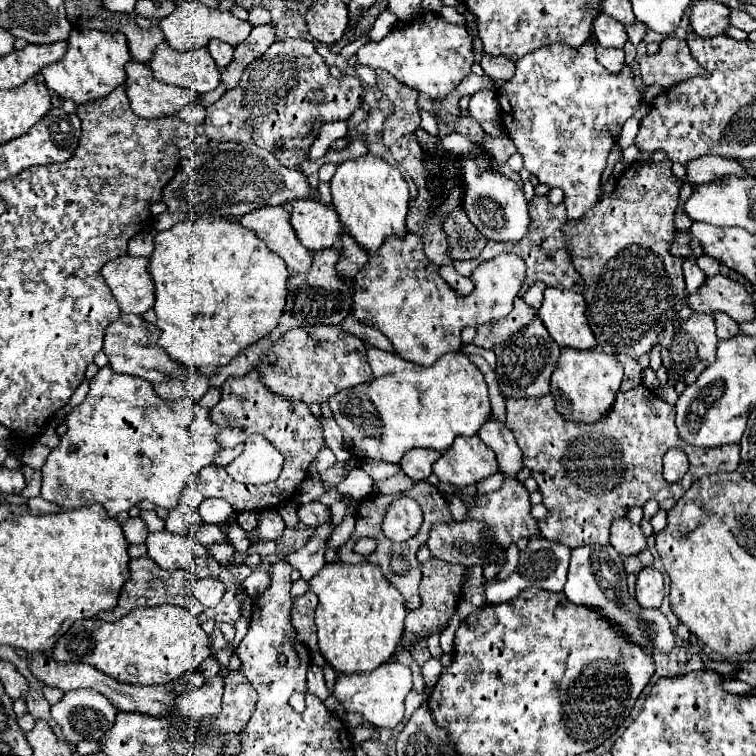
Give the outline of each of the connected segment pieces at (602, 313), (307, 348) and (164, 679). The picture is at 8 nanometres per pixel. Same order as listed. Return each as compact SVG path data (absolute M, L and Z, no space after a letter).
M669 160L631 164L623 176L617 180L617 186L611 194L603 196L595 208L587 212L577 224L563 224L565 250L571 256L575 270L585 282L585 302L589 326L597 338L597 346L603 352L609 348L653 348L659 340L659 332L667 324L667 318L673 318L681 304L685 304L685 278L681 272L683 258L675 258L669 252L669 244L675 236L673 214L679 202L681 180L673 176Z
M341 326L291 328L267 348L265 356L261 356L255 368L259 370L261 382L265 388L269 388L269 392L289 402L293 400L305 404L329 402L329 398L333 398L337 392L365 384L373 378L365 354L365 342L345 332Z
M151 606L137 608L117 622L103 622L97 618L77 620L65 632L55 650L57 662L85 662L99 672L125 684L155 686L169 684L195 672L205 658L211 656L207 646L209 636L201 630L199 620L181 606Z

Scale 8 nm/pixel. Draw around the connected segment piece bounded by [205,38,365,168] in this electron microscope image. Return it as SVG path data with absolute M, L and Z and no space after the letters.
M285 38L273 42L265 54L245 68L237 88L227 90L207 108L205 132L217 140L247 142L249 138L251 144L269 150L283 166L297 168L307 158L321 124L347 120L363 98L365 90L359 78L333 78L311 42Z

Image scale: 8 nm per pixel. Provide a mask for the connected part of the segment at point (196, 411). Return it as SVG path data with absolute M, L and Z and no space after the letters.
M107 364L91 378L91 388L87 398L73 408L65 422L69 426L67 434L61 438L59 446L51 450L43 470L41 498L59 504L65 510L101 504L111 518L119 512L129 512L141 500L149 500L159 508L173 510L177 506L181 490L187 480L195 476L201 468L209 466L215 452L221 450L217 444L219 426L209 420L211 410L201 408L191 400L161 400L153 392L153 384L129 374L117 374Z

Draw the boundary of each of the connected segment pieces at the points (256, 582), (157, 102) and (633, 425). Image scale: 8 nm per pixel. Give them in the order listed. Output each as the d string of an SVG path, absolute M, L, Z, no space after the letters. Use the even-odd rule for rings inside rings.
M255 570L255 572L251 572L249 578L243 580L243 586L252 599L257 598L257 595L261 595L269 584L269 572L265 572L265 570Z
M131 60L125 66L127 72L127 96L131 102L131 110L141 118L163 118L173 116L181 108L193 104L195 94L185 88L173 88L169 84L161 84L153 78L151 70Z
M639 384L629 392L619 392L609 414L595 424L577 424L567 422L557 410L551 394L541 398L513 398L507 400L507 422L505 422L517 446L523 452L523 464L531 470L531 476L539 484L539 492L543 496L543 506L547 508L547 516L537 524L541 526L541 534L549 540L561 542L569 548L589 546L589 544L609 544L609 526L615 518L625 516L631 506L643 506L649 498L655 498L663 510L671 510L673 504L683 496L685 490L699 478L717 472L733 472L739 466L739 446L725 448L697 448L685 444L677 436L675 428L675 406L663 402L653 390ZM681 448L689 456L689 472L681 482L667 484L661 474L661 458L667 450Z

